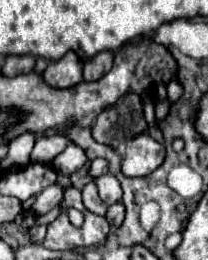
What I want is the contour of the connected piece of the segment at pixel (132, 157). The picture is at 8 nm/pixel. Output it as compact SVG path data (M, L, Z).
M143 133L129 141L123 157L123 175L143 177L153 173L165 159L165 147L151 135Z

